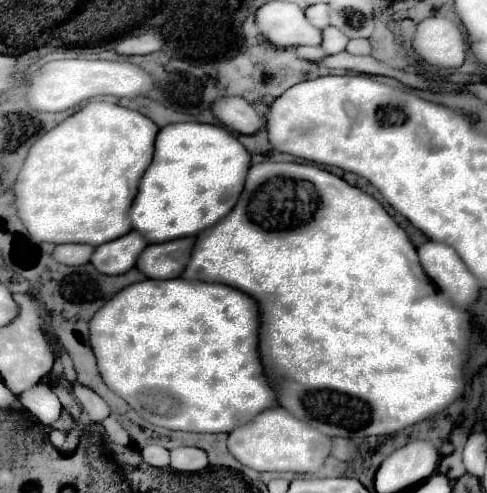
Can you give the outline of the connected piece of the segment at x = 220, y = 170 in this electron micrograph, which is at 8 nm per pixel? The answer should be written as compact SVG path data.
M173 123L163 127L155 139L153 163L145 171L139 183L139 193L129 209L133 229L139 231L149 243L163 243L179 237L197 235L199 231L215 225L235 207L235 201L239 201L239 193L243 191L243 181L247 179L249 167L249 151L239 143L239 139L233 133L229 133L221 125Z

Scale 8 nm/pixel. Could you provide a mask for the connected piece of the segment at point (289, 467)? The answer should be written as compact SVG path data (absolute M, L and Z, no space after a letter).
M277 407L263 411L253 421L237 427L229 435L229 451L237 461L255 469L255 471L291 471L291 473L317 473L329 453L331 453L331 437L319 433L319 429L311 429L307 421L299 421L291 417L287 409Z

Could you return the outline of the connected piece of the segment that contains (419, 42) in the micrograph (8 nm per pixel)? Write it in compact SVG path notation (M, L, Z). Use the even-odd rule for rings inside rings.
M433 15L419 23L413 49L431 65L461 67L467 55L467 33L457 19Z

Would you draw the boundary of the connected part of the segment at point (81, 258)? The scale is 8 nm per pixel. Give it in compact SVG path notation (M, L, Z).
M57 245L53 257L63 265L85 265L89 263L93 251L95 247L91 245Z

